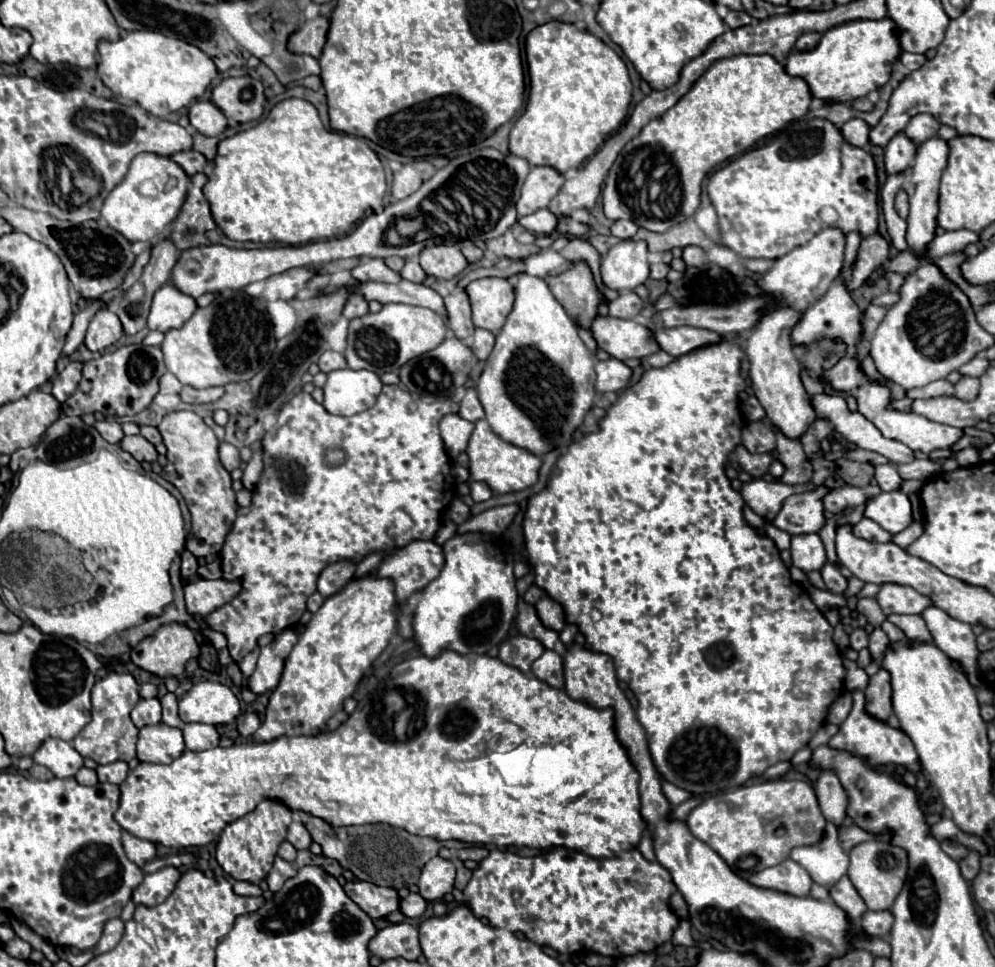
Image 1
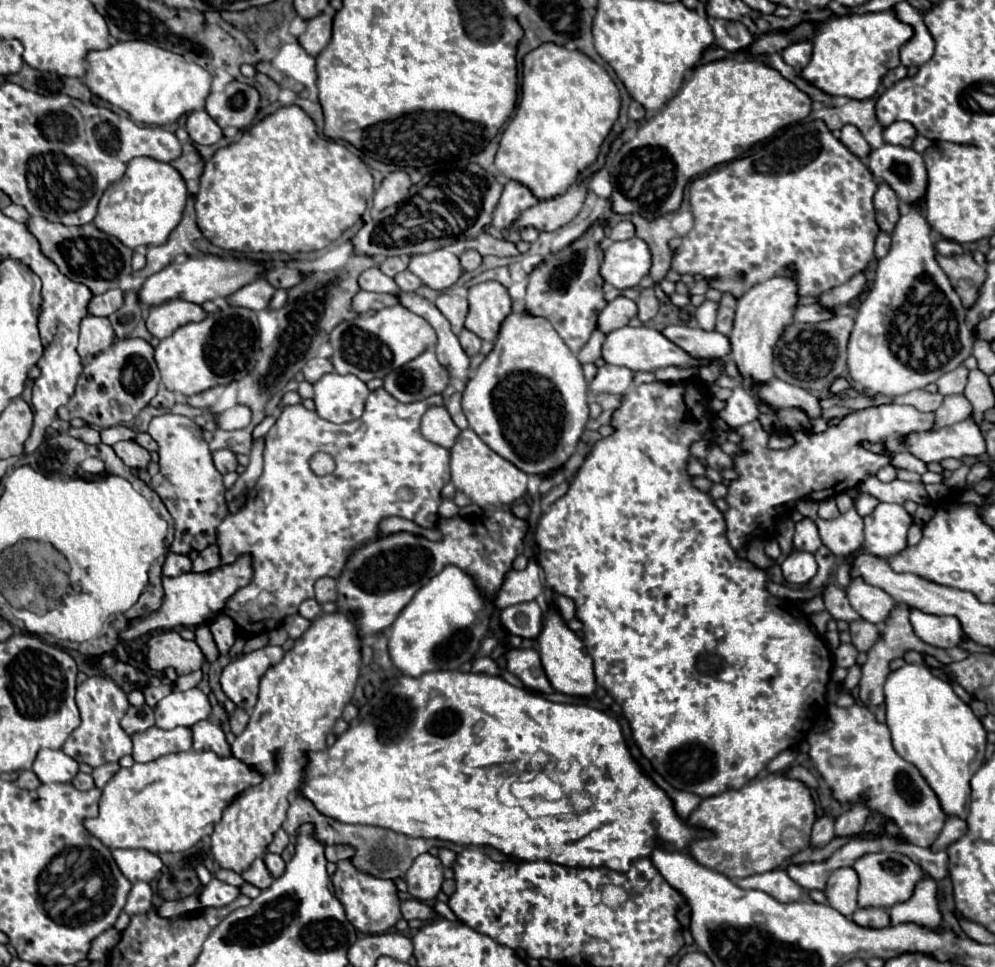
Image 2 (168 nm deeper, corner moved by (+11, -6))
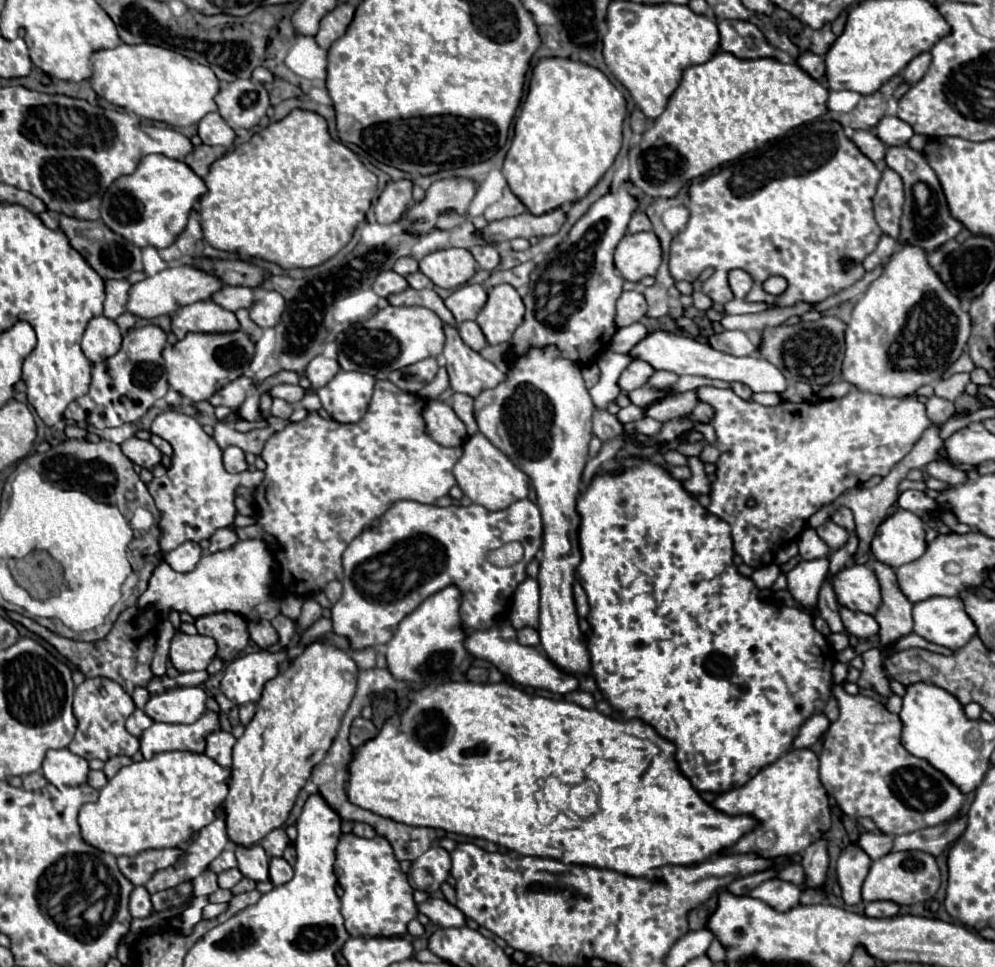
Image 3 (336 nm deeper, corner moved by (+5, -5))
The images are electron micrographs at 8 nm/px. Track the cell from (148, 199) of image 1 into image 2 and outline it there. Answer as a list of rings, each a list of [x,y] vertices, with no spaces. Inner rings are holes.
[[[135,157],[129,161],[125,175],[103,193],[93,223],[131,249],[139,245],[161,245],[181,221],[185,201],[187,187],[177,169],[149,157]]]

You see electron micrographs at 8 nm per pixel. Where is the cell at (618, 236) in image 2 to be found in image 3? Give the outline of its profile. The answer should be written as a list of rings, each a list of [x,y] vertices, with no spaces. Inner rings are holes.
[[[635,212],[635,214],[633,214],[633,218],[631,218],[631,222],[629,222],[629,232],[631,232],[631,234],[643,232],[643,230],[651,230],[651,228],[653,228],[653,226],[651,226],[651,222],[649,222],[649,218],[647,218],[645,212]]]

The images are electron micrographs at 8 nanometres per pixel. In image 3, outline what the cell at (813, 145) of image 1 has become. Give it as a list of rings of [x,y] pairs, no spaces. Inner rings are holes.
[[[817,120],[817,122],[809,122],[809,124],[803,124],[795,130],[791,130],[787,136],[779,138],[779,140],[773,140],[769,144],[765,144],[763,148],[755,150],[755,152],[749,152],[745,156],[741,156],[739,160],[731,162],[729,166],[723,166],[719,172],[715,174],[709,174],[705,176],[703,180],[697,180],[689,186],[689,222],[685,226],[683,232],[679,232],[673,240],[671,240],[671,254],[669,254],[669,272],[673,276],[673,280],[687,280],[687,282],[695,282],[705,270],[713,270],[711,276],[707,280],[703,280],[701,284],[701,290],[703,294],[707,294],[713,302],[719,302],[719,304],[725,304],[729,300],[733,300],[733,292],[729,288],[729,272],[739,268],[739,270],[745,270],[751,278],[753,278],[753,286],[751,290],[747,292],[745,296],[745,302],[765,302],[769,306],[775,306],[775,308],[783,308],[783,306],[795,306],[797,302],[807,302],[807,304],[815,304],[815,302],[821,302],[833,294],[837,294],[839,290],[843,288],[849,288],[853,286],[857,280],[863,278],[865,270],[861,266],[861,262],[865,260],[865,256],[869,256],[875,248],[877,248],[877,242],[881,238],[881,230],[873,218],[873,196],[875,196],[875,190],[877,190],[877,184],[879,184],[879,178],[881,178],[881,172],[875,168],[875,164],[843,134],[843,126],[839,122],[823,122],[823,120]],[[849,258],[855,262],[855,274],[845,274],[843,270],[843,260]],[[769,276],[783,276],[789,284],[789,288],[785,290],[785,294],[781,296],[771,296],[763,290],[763,282],[769,278]]]

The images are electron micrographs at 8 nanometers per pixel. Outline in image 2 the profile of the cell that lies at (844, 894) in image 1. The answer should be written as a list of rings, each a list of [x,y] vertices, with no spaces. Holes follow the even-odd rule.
[[[851,867],[833,871],[827,881],[827,903],[841,915],[851,917],[857,911],[857,875]]]

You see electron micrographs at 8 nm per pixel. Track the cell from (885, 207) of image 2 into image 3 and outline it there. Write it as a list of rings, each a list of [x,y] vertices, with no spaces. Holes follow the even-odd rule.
[[[891,168],[883,170],[873,204],[875,204],[875,220],[883,230],[883,234],[897,238],[899,220],[903,212],[903,180],[895,170]]]

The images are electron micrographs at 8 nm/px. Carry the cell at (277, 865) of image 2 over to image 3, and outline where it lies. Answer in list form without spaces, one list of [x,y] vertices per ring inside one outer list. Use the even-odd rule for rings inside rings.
[[[271,858],[269,860],[269,880],[279,886],[285,884],[293,878],[293,868],[287,864],[287,860],[283,858]]]

